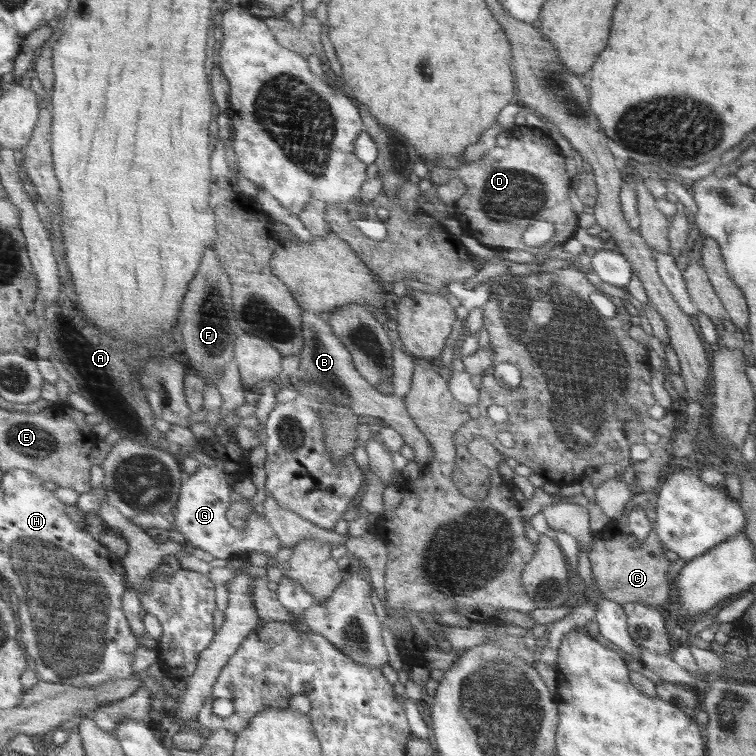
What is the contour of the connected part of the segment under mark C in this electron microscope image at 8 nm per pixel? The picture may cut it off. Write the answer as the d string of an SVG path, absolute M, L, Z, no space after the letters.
M625 517L612 519L605 528L598 532L596 546L587 554L591 561L591 569L598 580L597 588L604 598L618 604L642 602L659 608L670 598L673 582L667 574L671 561L664 555L662 542L655 532L650 536L637 539L630 534Z

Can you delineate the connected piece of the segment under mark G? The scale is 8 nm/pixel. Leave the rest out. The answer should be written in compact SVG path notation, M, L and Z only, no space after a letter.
M232 434L214 436L199 440L204 454L211 457L218 465L208 467L201 464L190 479L182 481L178 502L172 511L171 530L182 533L195 548L201 548L216 559L223 558L238 563L245 561L253 553L262 553L269 558L267 567L271 566L278 551L282 548L280 539L272 531L272 526L264 516L259 516L254 510L246 519L242 529L236 529L226 519L226 512L232 504L232 484L242 477L249 476L250 464L248 458L242 456L238 444L232 444Z

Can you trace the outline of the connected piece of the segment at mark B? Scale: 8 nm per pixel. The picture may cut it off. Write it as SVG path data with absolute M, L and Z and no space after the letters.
M304 311L303 313L303 338L305 344L299 354L299 367L294 373L295 377L304 382L314 382L328 392L328 396L342 408L352 410L356 416L371 416L386 422L386 426L398 431L404 443L414 451L414 462L420 470L430 465L434 450L424 438L406 409L405 398L412 387L412 378L416 363L411 356L406 355L399 347L396 348L396 374L392 375L393 393L384 395L377 388L366 382L362 375L354 369L353 360L346 347L336 338L331 326L325 321L324 315Z

